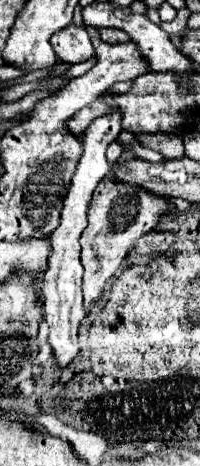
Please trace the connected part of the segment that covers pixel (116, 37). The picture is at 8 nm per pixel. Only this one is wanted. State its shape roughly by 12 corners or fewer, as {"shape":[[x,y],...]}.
{"shape":[[100,28],[108,44],[124,44],[130,38],[118,28]]}

